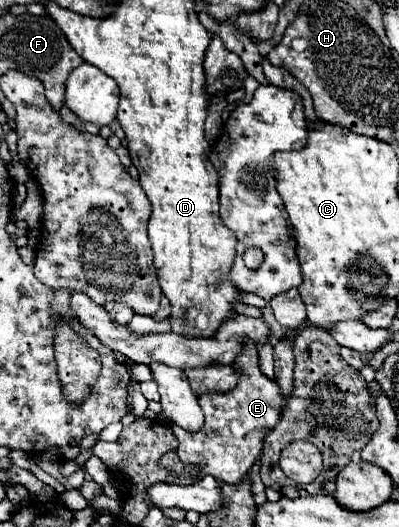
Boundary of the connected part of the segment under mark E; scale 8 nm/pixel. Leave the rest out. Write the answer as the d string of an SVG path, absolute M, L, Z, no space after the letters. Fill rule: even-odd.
M245 339L245 345L239 353L237 361L231 365L239 375L237 385L227 393L201 393L199 405L205 413L205 423L199 431L191 433L181 429L179 425L171 425L179 449L177 455L183 463L195 463L201 467L203 475L213 475L223 483L237 483L245 473L249 473L251 465L259 457L263 449L263 439L267 437L269 429L279 421L283 395L277 383L269 381L259 369L259 343Z

